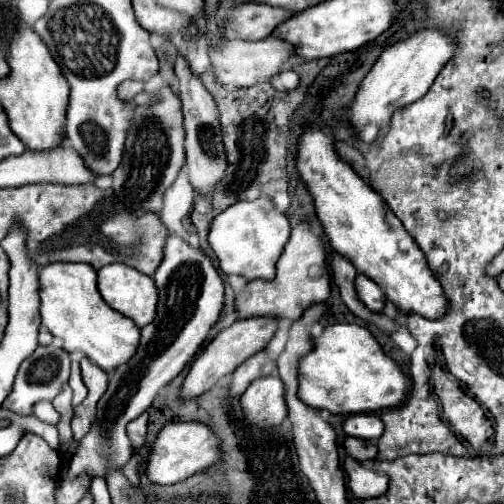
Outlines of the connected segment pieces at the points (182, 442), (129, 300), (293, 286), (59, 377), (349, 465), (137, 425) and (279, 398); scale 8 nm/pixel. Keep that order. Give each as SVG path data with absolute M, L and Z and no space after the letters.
M167 423L159 431L155 443L151 445L145 475L149 477L151 483L173 485L213 465L215 461L219 461L219 455L221 455L219 439L209 427L201 423Z
M109 263L101 269L97 269L97 281L99 281L97 283L99 293L111 309L133 319L139 329L153 321L155 309L157 309L157 289L155 289L155 283L153 283L151 277L139 273L137 269L133 269L125 263Z
M299 223L285 245L283 255L277 263L277 277L273 281L249 281L245 285L247 295L235 299L235 311L239 319L247 317L275 317L277 321L289 319L291 323L301 319L305 309L325 303L329 297L329 271L327 271L327 253L321 239L313 233L309 223Z
M59 345L49 347L37 347L19 367L19 373L15 377L13 391L3 401L3 409L13 411L17 415L33 415L33 407L39 401L53 401L63 385L69 381L69 353L63 351Z
M353 457L345 459L343 469L347 471L349 489L351 489L353 497L357 497L357 499L369 499L369 497L377 497L377 495L381 495L381 493L387 491L389 479L385 475L373 471L373 469L363 467Z
M147 413L133 419L133 423L129 423L129 427L127 427L127 435L135 449L139 449L145 443L145 433L147 433Z
M279 377L257 379L241 397L243 419L259 429L277 427L287 417L287 405L283 399L283 381Z

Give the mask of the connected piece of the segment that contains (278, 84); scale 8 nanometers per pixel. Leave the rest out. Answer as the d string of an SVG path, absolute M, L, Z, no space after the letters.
M281 71L277 75L273 75L273 79L269 79L269 83L277 89L277 91L291 91L299 85L299 77L295 71Z

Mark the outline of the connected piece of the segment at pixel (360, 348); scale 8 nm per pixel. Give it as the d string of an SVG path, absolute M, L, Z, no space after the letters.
M353 323L327 325L323 333L313 339L313 351L301 359L297 379L297 397L305 405L337 415L373 413L397 407L407 393L407 379L395 361L383 353L369 329Z

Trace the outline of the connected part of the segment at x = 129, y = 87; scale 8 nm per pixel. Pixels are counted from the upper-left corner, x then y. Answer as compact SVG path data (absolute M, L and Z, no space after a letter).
M125 81L117 87L117 97L121 101L131 101L137 93L143 91L143 83L141 81Z

